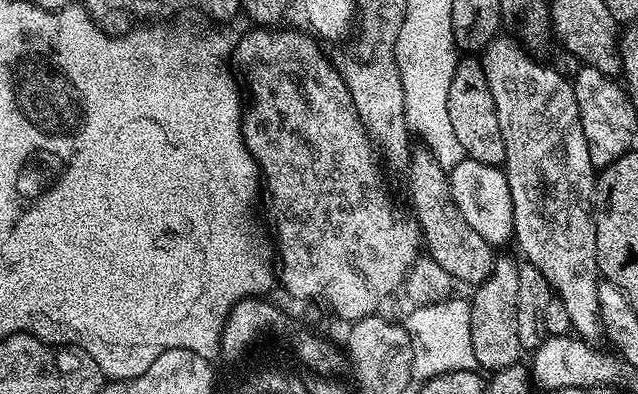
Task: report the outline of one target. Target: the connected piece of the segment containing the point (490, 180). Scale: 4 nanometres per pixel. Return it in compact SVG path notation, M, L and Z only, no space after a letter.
M465 158L448 172L450 178L450 193L456 202L456 210L464 214L468 226L484 238L492 246L511 243L514 234L514 219L512 218L512 200L506 181L506 173L501 167L476 162Z

